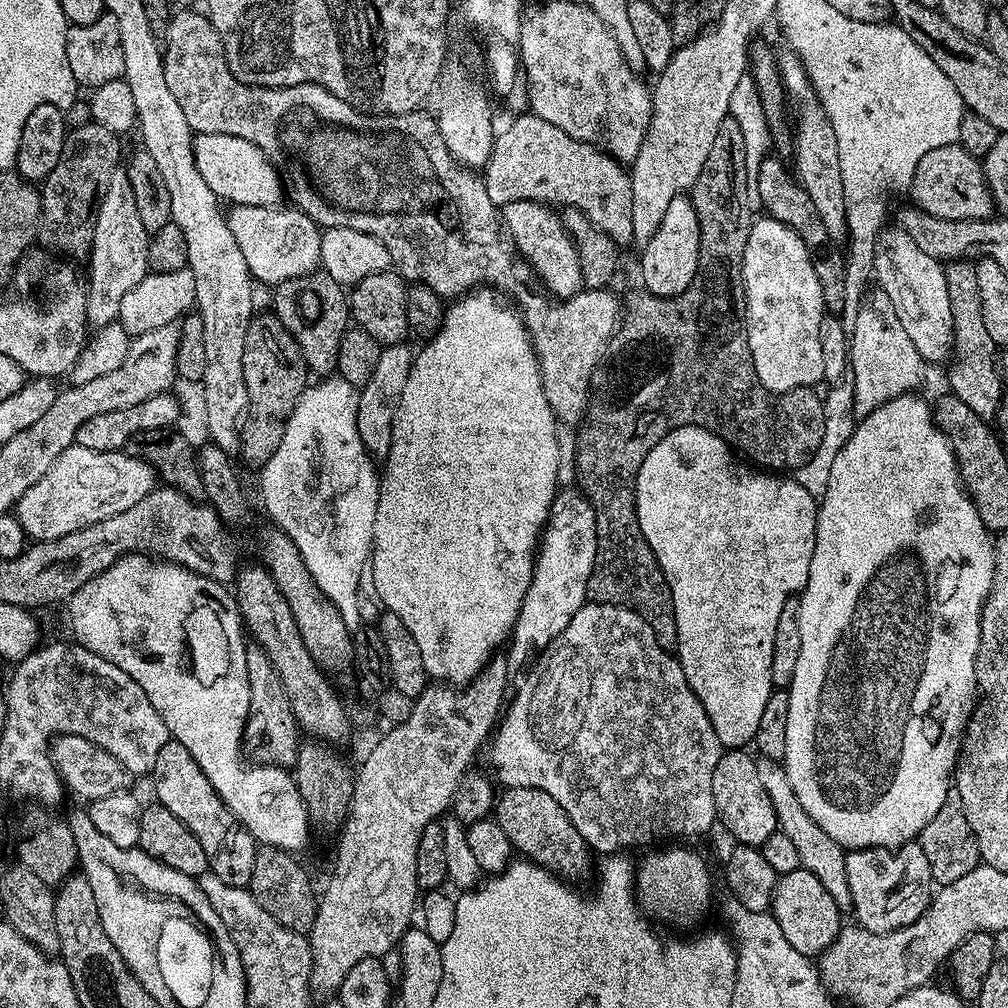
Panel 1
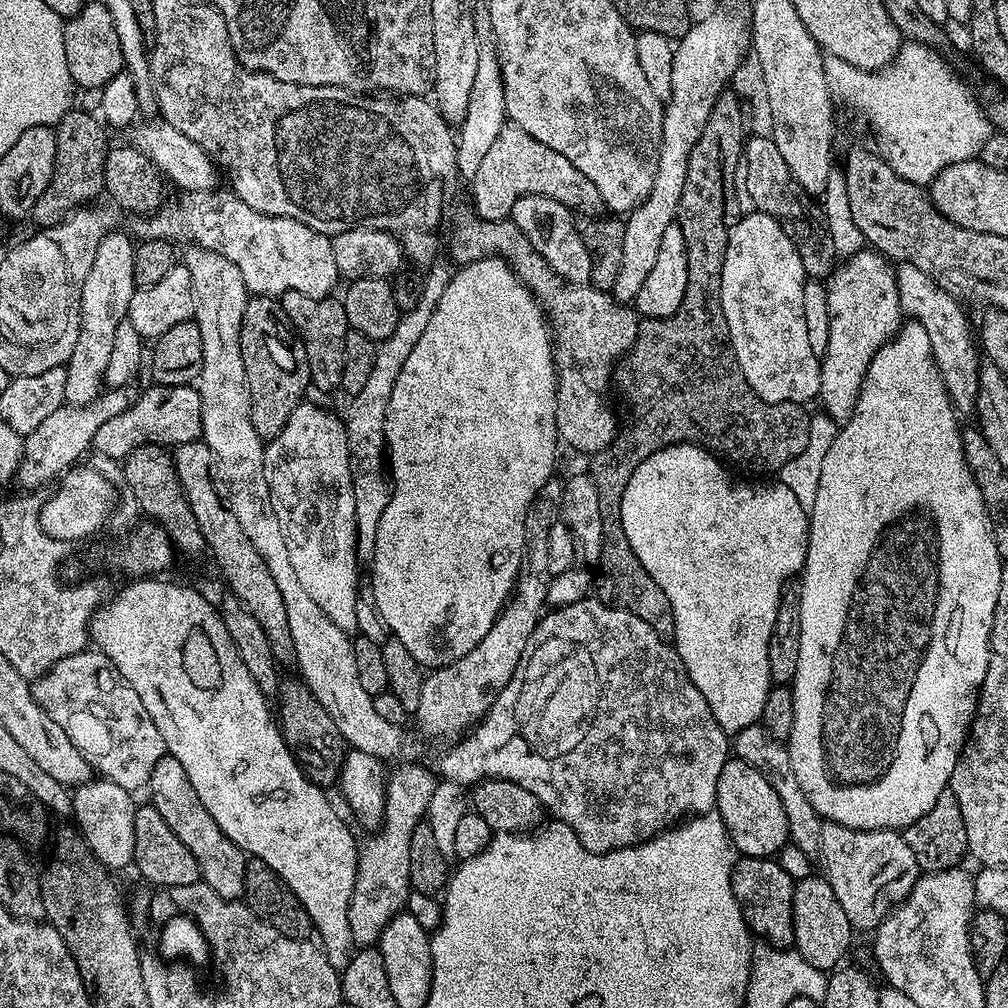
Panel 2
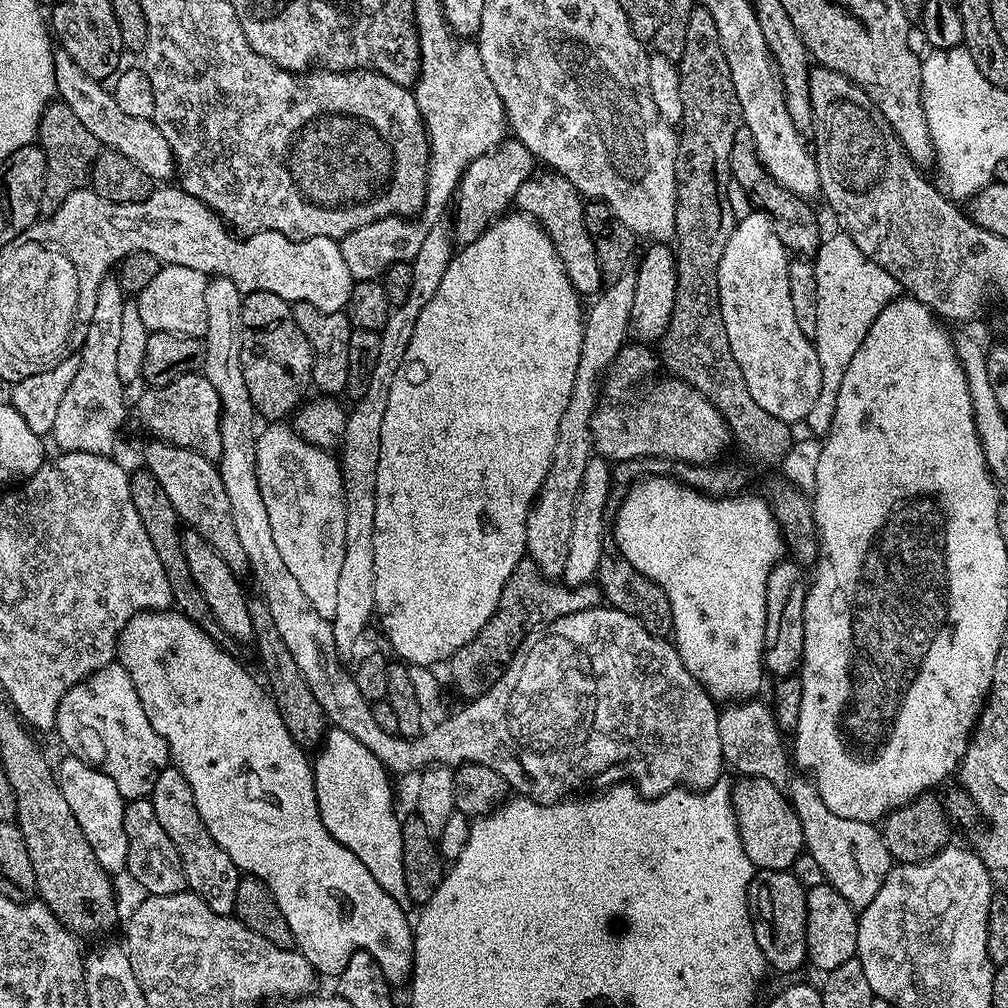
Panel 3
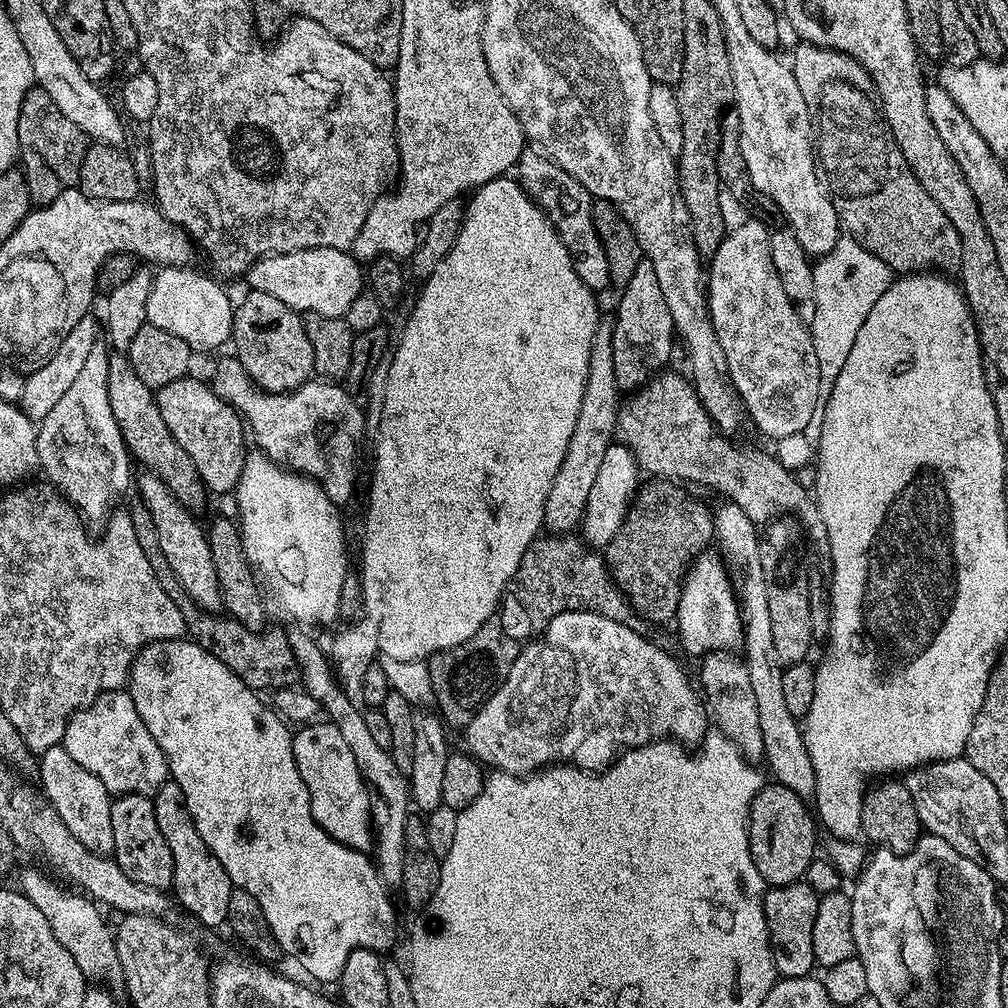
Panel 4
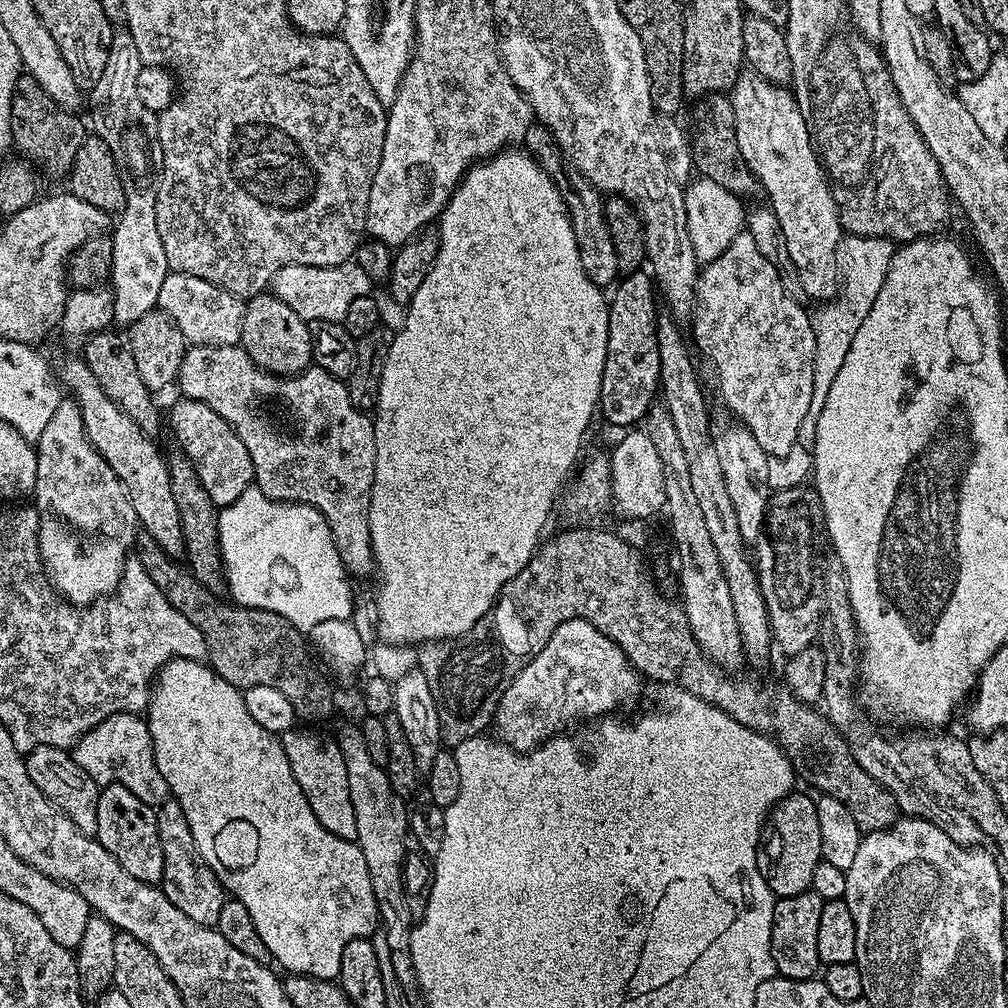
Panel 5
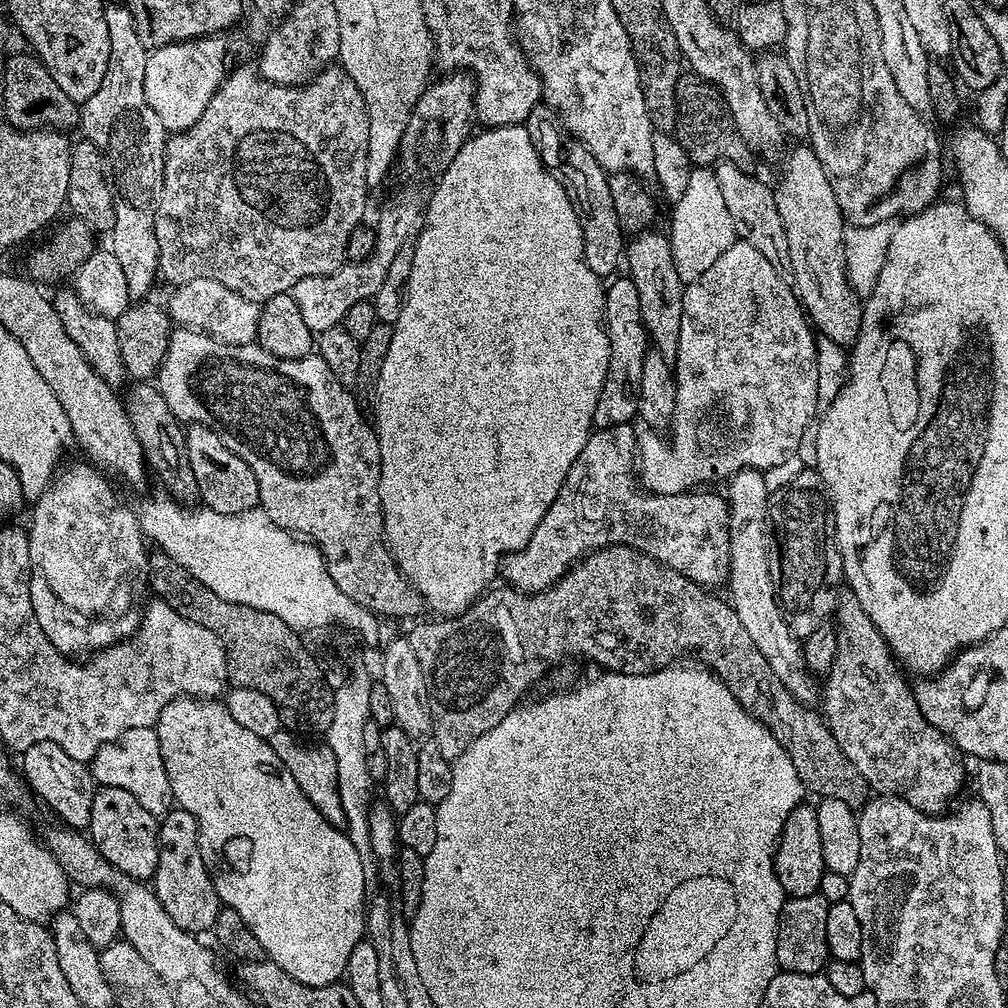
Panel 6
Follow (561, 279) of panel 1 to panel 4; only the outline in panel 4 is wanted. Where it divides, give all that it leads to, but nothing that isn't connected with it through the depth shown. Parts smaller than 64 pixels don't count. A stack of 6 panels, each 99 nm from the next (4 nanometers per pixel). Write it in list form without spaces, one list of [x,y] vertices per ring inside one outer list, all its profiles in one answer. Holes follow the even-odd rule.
[[[532,146],[525,147],[524,153],[518,158],[514,176],[521,190],[547,214],[548,221],[554,226],[558,238],[562,238],[562,246],[566,246],[572,259],[574,274],[582,278],[582,282],[590,291],[603,293],[603,288],[607,289],[610,285],[610,266],[606,263],[606,250],[602,250],[602,242],[594,230],[592,217],[594,197],[588,193],[586,186],[582,186],[578,178],[566,174],[562,166],[558,166]]]

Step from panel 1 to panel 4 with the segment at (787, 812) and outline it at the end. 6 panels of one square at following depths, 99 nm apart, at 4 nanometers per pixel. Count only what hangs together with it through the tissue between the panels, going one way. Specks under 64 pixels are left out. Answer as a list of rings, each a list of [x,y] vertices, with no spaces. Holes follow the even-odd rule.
[[[715,650],[707,653],[700,663],[699,687],[717,731],[730,742],[734,742],[736,749],[747,760],[759,761],[764,754],[762,726],[759,725],[758,706],[755,705],[754,690],[743,661],[729,651]]]

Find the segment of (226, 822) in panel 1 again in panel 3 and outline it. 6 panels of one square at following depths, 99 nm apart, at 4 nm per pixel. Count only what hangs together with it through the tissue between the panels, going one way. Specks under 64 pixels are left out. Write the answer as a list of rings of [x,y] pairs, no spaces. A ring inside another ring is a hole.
[[[174,766],[164,768],[162,774],[158,774],[158,782],[154,782],[150,799],[162,830],[170,834],[170,842],[174,842],[178,854],[184,859],[188,888],[198,894],[198,898],[202,898],[202,902],[206,902],[214,914],[233,915],[242,873],[238,866],[234,866],[230,854],[226,854],[226,850],[222,850],[222,846],[210,838],[198,814],[198,806],[194,806],[194,790],[190,790],[190,782],[186,782],[186,778]]]

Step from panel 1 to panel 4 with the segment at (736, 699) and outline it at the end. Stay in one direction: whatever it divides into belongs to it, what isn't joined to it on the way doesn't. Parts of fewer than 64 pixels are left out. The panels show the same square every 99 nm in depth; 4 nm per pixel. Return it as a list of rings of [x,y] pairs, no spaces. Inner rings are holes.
[[[704,550],[693,559],[680,589],[678,614],[674,621],[680,627],[680,640],[696,658],[715,650],[736,650],[741,647],[740,606],[729,569],[715,551]]]

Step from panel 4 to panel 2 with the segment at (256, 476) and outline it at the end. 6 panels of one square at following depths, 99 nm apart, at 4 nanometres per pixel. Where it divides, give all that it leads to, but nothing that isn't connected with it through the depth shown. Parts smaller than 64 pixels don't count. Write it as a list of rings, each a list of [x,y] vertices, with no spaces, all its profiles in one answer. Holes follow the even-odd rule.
[[[300,403],[290,414],[282,434],[278,434],[274,439],[267,441],[264,450],[266,486],[270,486],[270,502],[274,506],[274,514],[278,514],[278,526],[282,526],[282,538],[286,538],[286,551],[290,553],[290,562],[294,565],[294,574],[298,574],[303,589],[326,612],[327,618],[330,618],[331,622],[334,622],[334,625],[338,626],[339,630],[352,634],[357,631],[355,628],[360,624],[360,612],[356,609],[356,567],[358,567],[356,559],[356,519],[354,518],[354,486],[350,474],[350,454],[346,442],[346,430],[344,429],[344,421],[339,415],[336,417],[334,413],[327,412],[324,408],[308,403]]]

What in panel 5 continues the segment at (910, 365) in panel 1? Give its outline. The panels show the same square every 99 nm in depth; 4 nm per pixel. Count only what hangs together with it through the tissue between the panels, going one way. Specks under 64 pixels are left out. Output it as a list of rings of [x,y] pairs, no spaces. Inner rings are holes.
[[[848,234],[840,241],[838,295],[821,303],[817,307],[820,309],[811,313],[814,330],[814,394],[810,394],[806,418],[802,418],[802,426],[798,426],[796,442],[803,448],[811,450],[814,446],[818,414],[822,414],[822,406],[826,406],[826,394],[830,394],[830,385],[838,370],[842,370],[842,362],[846,362],[846,353],[850,350],[850,342],[854,342],[854,334],[858,334],[858,326],[862,326],[862,318],[866,318],[870,306],[874,306],[874,298],[878,298],[878,290],[882,290],[882,282],[886,282],[886,270],[890,270],[893,251],[893,241],[884,236]]]

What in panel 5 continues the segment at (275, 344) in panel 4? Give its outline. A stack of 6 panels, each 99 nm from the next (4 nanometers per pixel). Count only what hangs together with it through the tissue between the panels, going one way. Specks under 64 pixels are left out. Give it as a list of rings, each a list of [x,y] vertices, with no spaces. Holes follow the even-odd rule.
[[[274,294],[253,296],[245,303],[239,347],[250,354],[257,366],[276,376],[295,376],[313,363],[309,321],[294,314],[294,310],[290,310],[290,306],[286,306],[286,302]]]

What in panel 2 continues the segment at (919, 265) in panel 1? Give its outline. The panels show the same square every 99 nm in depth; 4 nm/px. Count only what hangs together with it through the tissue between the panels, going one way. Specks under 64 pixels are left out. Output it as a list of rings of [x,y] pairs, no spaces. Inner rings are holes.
[[[904,262],[894,273],[898,282],[901,313],[909,321],[920,324],[922,330],[926,330],[936,369],[952,399],[952,407],[960,414],[971,413],[978,398],[982,356],[974,339],[973,325],[972,328],[968,325],[968,316],[960,309],[963,308],[961,303],[937,286],[925,272],[918,270],[918,266]]]

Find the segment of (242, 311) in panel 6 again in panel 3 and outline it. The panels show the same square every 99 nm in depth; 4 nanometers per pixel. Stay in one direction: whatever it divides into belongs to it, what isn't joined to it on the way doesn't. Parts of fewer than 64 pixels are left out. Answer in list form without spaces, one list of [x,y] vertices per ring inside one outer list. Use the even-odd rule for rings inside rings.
[[[165,264],[158,270],[150,286],[135,297],[138,315],[149,332],[176,332],[180,336],[203,337],[206,330],[206,286],[209,277],[188,266]]]

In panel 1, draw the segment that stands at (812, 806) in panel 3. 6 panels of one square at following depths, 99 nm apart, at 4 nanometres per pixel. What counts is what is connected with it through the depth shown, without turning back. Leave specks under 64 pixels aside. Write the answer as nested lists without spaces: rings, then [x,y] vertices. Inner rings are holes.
[[[919,842],[911,844],[899,844],[897,848],[853,848],[845,855],[846,860],[846,882],[850,882],[850,898],[852,899],[851,915],[854,914],[855,923],[860,927],[870,930],[871,932],[893,932],[899,928],[910,926],[918,919],[928,908],[928,903],[932,901],[934,892],[933,889],[928,889],[928,884],[933,883],[932,875],[930,874],[930,862],[926,862],[926,854],[922,854],[922,846]]]

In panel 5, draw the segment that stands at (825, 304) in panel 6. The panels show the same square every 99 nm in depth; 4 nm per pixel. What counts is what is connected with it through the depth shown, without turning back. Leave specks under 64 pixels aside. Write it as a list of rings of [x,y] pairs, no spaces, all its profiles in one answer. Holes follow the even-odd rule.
[[[751,70],[741,71],[732,88],[730,99],[734,106],[734,126],[738,134],[738,150],[750,166],[750,170],[758,178],[763,195],[768,196],[767,203],[772,213],[782,226],[782,234],[786,237],[786,251],[790,254],[790,262],[794,262],[796,272],[800,276],[800,284],[804,287],[805,297],[813,296],[816,302],[827,302],[837,295],[840,280],[840,209],[832,197],[832,186],[828,182],[823,164],[820,163],[815,144],[812,143],[812,132],[808,129],[806,118],[798,106],[795,95],[787,87],[772,84]]]

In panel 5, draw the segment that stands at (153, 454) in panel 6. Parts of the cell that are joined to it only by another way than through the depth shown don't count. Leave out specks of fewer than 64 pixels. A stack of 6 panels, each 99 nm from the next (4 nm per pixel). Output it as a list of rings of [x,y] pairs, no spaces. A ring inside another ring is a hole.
[[[172,446],[172,449],[167,449],[166,459],[170,476],[170,491],[174,494],[174,503],[178,506],[178,518],[182,522],[187,567],[204,587],[217,594],[223,593],[226,581],[220,563],[216,503],[210,498],[210,494],[206,494],[194,466],[180,447]]]

